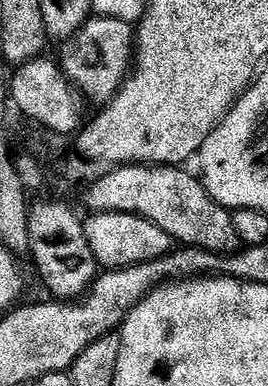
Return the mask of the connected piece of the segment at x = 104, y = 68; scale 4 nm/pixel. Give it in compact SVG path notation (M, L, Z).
M111 17L90 18L85 27L77 34L75 38L77 49L73 52L73 76L77 79L76 87L81 87L80 95L86 96L89 100L94 100L97 106L104 105L113 99L121 90L121 85L125 83L131 72L131 24L127 21L116 20Z

